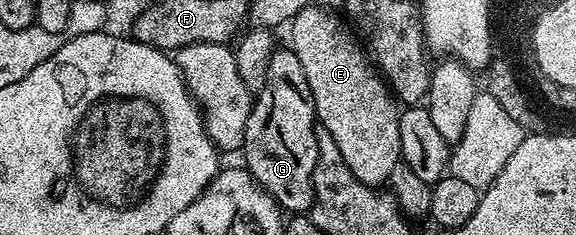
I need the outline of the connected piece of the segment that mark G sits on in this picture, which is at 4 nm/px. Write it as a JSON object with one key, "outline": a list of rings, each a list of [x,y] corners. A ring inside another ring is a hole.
{"outline":[[[277,47],[269,59],[269,71],[263,88],[258,90],[253,101],[253,108],[245,127],[241,156],[242,164],[251,172],[255,182],[277,202],[280,209],[291,215],[306,214],[315,202],[313,171],[317,167],[319,154],[316,124],[315,104],[311,98],[309,83],[305,79],[305,71],[301,67],[301,59],[297,59],[290,47]]]}

